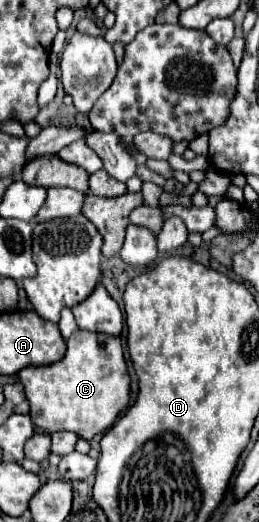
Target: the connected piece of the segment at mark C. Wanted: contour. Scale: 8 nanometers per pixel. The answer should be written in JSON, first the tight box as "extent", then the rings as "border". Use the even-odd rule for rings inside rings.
{"extent":[19,330,129,440],"border":[[[75,330],[67,340],[67,352],[59,362],[47,366],[25,366],[19,372],[25,394],[31,406],[29,416],[35,426],[47,434],[69,430],[85,440],[105,432],[113,426],[117,416],[129,404],[127,364],[121,350],[121,340],[111,334],[95,334],[89,330]]]}

